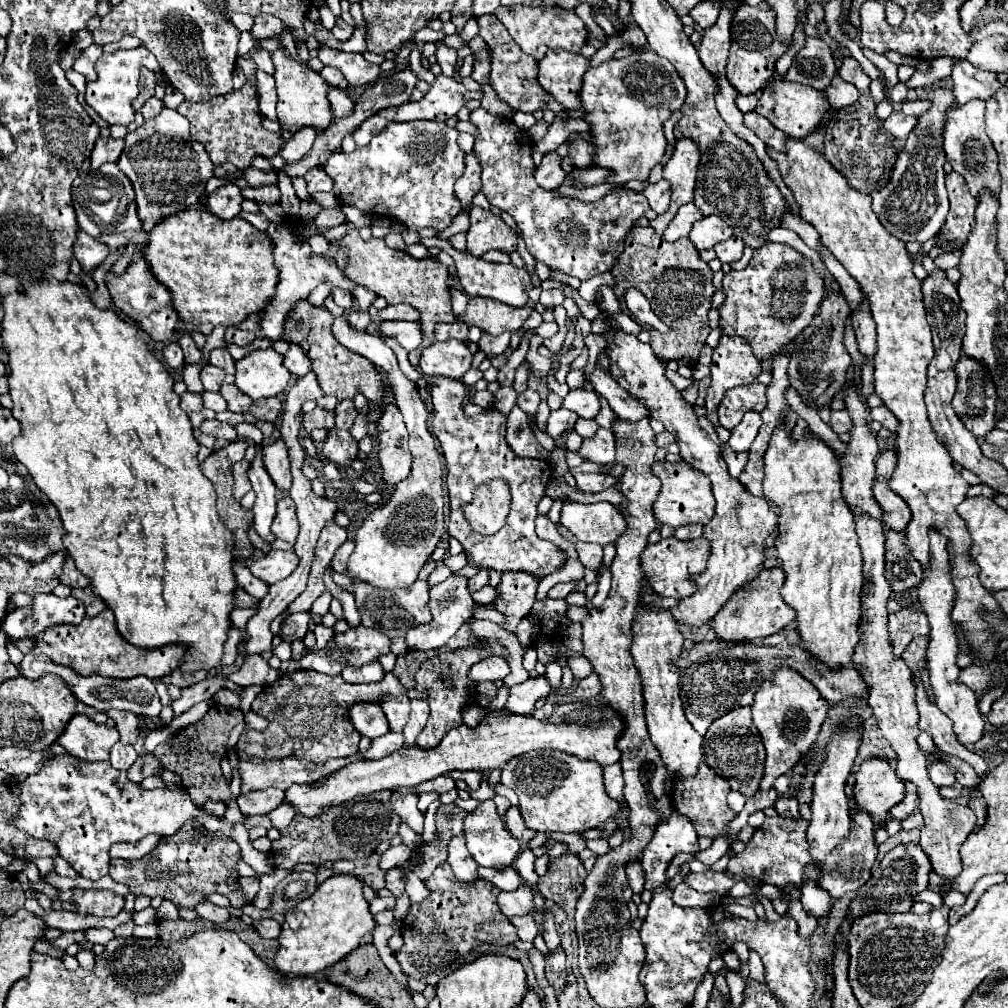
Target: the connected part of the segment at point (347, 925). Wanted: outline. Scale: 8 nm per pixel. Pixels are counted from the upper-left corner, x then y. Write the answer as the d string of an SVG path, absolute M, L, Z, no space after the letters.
M335 875L335 877L327 879L325 883L321 883L311 897L303 899L301 903L297 903L293 909L287 911L285 923L281 925L281 935L279 935L281 947L275 955L275 967L283 977L287 977L287 975L315 975L315 973L335 965L343 957L347 957L353 949L357 949L361 939L369 931L373 931L375 925L377 923L369 911L369 903L363 897L361 881L351 875Z

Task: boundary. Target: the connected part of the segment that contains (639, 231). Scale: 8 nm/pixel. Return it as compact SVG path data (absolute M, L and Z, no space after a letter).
M633 227L625 237L625 251L615 261L611 273L617 279L617 287L613 289L615 295L621 295L629 287L641 291L649 299L653 313L669 327L669 333L665 335L650 326L643 328L653 337L650 342L653 351L665 361L675 359L679 365L695 367L699 361L699 351L711 331L707 313L715 287L711 283L711 267L701 261L699 251L689 241L689 237L681 237L675 243L669 243L651 227Z

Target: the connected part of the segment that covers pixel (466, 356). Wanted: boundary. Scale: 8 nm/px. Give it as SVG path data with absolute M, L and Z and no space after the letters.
M449 339L443 343L433 343L427 347L421 355L419 369L425 377L449 377L449 379L461 379L473 361L473 353L469 351L467 343Z

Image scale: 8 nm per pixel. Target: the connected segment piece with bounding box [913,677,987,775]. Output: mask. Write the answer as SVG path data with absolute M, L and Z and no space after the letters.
M913 677L913 683L917 687L915 703L917 703L917 711L919 711L919 729L929 731L933 735L933 741L937 743L937 747L941 747L947 755L955 755L955 757L967 761L971 767L977 769L979 775L983 775L987 769L983 757L969 749L963 749L963 745L959 745L959 741L955 741L955 735L951 733L949 717L939 713L939 707L927 697L919 677Z

